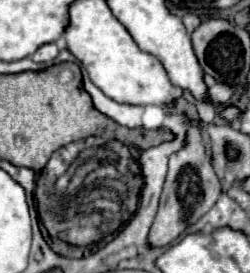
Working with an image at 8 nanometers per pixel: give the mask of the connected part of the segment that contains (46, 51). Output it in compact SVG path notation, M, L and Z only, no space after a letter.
M44 44L42 48L38 48L38 52L34 52L34 56L30 56L34 62L52 62L58 56L58 46L56 44Z

